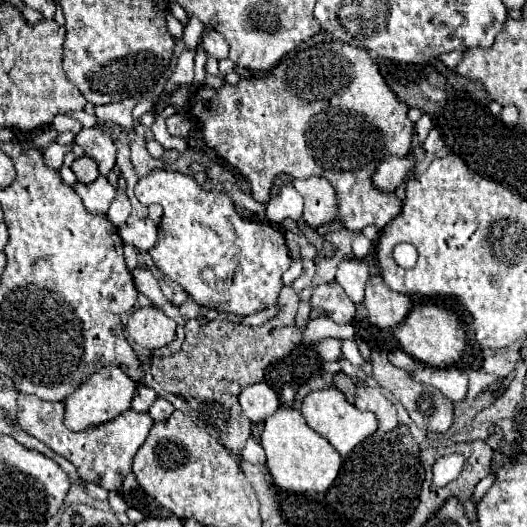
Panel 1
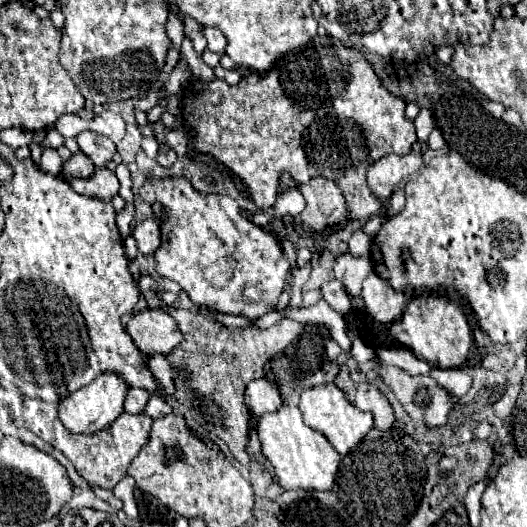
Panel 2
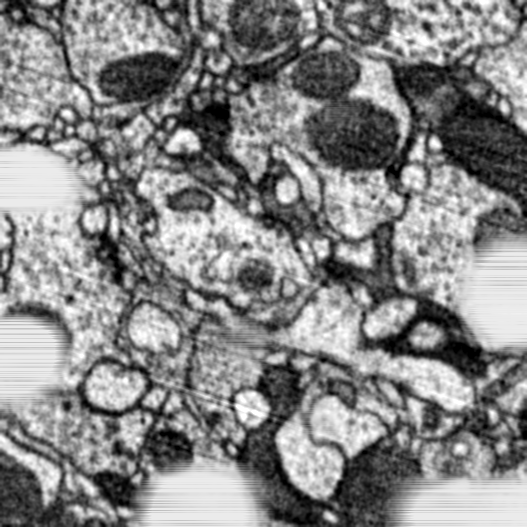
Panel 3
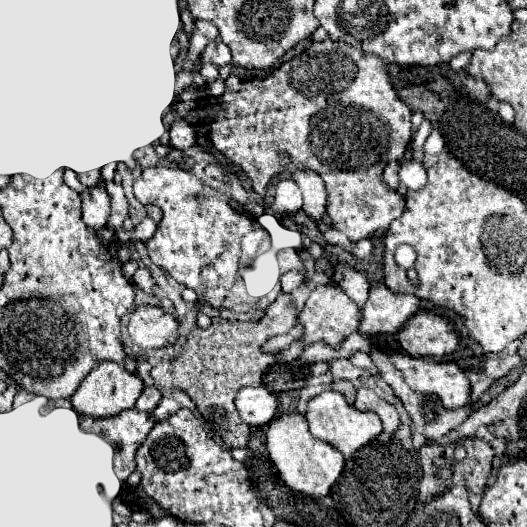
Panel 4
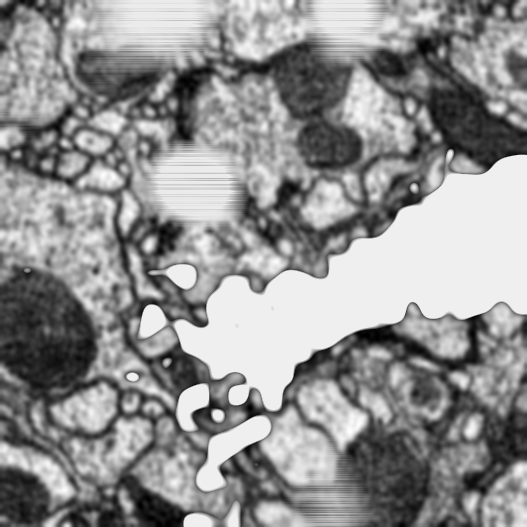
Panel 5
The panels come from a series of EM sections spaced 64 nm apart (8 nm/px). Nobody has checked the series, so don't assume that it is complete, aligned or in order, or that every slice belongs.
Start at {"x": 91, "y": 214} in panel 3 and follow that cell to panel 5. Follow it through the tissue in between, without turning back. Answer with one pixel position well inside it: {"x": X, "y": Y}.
{"x": 100, "y": 177}

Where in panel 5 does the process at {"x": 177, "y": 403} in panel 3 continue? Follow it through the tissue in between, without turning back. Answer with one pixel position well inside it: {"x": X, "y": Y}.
{"x": 153, "y": 409}

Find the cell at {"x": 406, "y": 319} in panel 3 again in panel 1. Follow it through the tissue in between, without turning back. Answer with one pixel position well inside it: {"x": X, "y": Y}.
{"x": 387, "y": 309}

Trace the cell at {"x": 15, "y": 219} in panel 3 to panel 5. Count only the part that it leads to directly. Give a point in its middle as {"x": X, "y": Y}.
{"x": 51, "y": 321}

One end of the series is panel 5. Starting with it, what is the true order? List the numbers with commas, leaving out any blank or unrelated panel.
5, 2, 1, 4, 3

